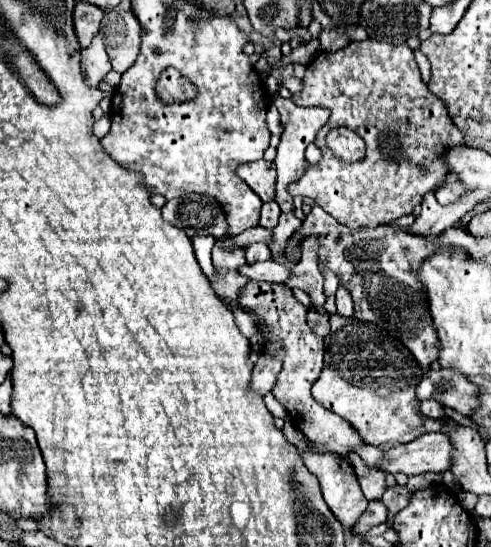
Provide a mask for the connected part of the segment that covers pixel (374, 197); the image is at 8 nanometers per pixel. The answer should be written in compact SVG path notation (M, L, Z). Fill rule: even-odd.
M377 40L351 42L349 46L337 52L321 52L309 66L303 78L303 90L293 94L293 102L298 106L323 106L331 110L329 122L317 132L317 146L321 150L321 160L317 164L309 164L299 180L289 184L291 196L309 196L315 198L317 204L327 210L339 224L349 228L377 228L381 224L391 224L401 216L413 212L415 206L421 204L423 196L429 190L437 190L445 182L447 168L441 160L441 154L447 146L463 146L463 136L449 120L445 104L437 100L421 80L419 66L415 62L413 50L407 44L387 44ZM333 128L349 128L359 134L367 144L365 162L345 164L337 160L327 144L325 136Z

